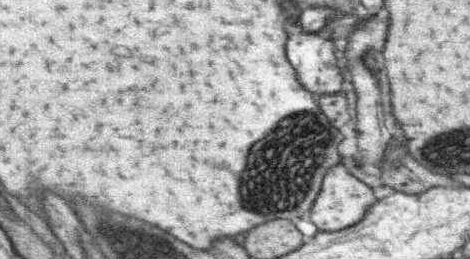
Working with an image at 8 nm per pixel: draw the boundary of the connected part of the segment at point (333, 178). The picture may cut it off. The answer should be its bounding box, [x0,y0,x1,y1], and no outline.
[307,163,379,231]

